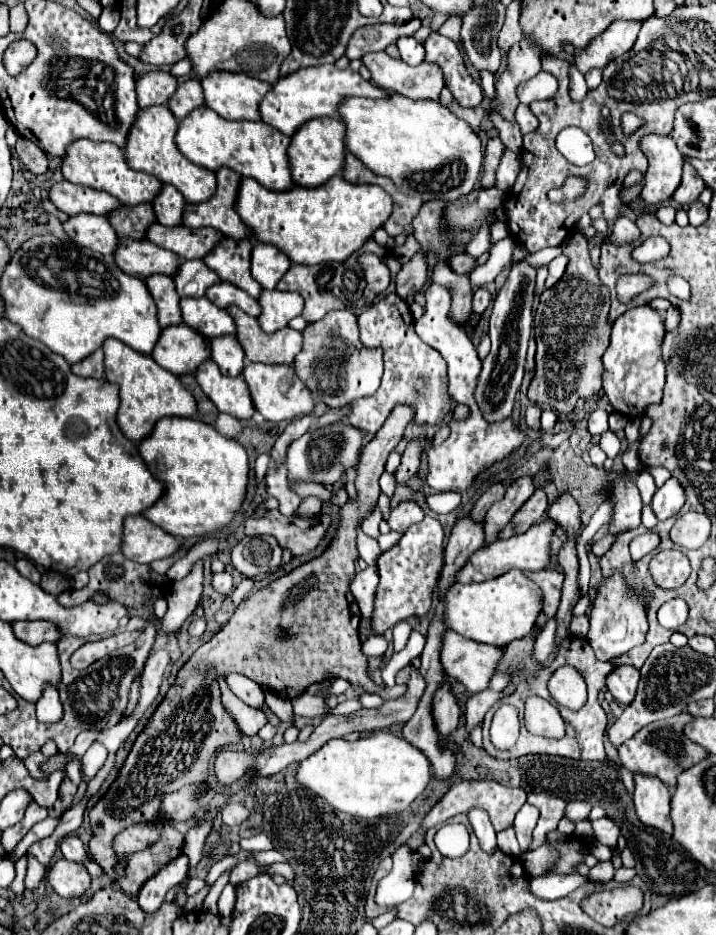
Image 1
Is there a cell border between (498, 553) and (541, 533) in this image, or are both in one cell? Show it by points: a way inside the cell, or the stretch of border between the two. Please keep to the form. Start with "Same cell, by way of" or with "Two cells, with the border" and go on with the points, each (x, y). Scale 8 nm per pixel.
Same cell, by way of (523, 551)

